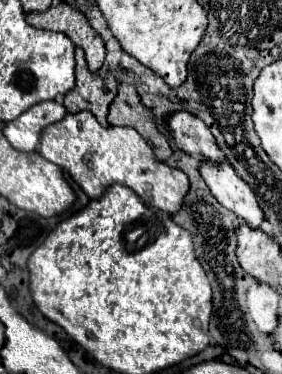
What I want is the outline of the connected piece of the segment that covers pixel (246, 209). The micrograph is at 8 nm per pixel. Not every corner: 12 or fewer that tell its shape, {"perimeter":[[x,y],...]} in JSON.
{"perimeter":[[202,159],[214,199],[250,227],[264,215],[252,189],[228,161]]}

